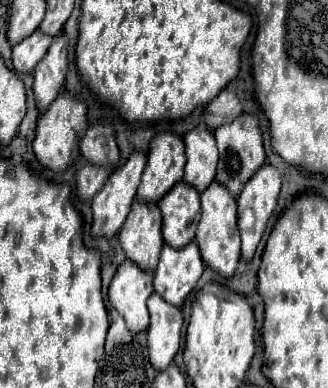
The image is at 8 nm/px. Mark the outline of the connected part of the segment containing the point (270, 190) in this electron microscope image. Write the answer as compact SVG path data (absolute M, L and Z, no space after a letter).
M265 163L243 187L237 205L239 205L239 233L241 233L241 255L245 261L251 261L269 217L275 211L277 195L281 189L279 171Z

